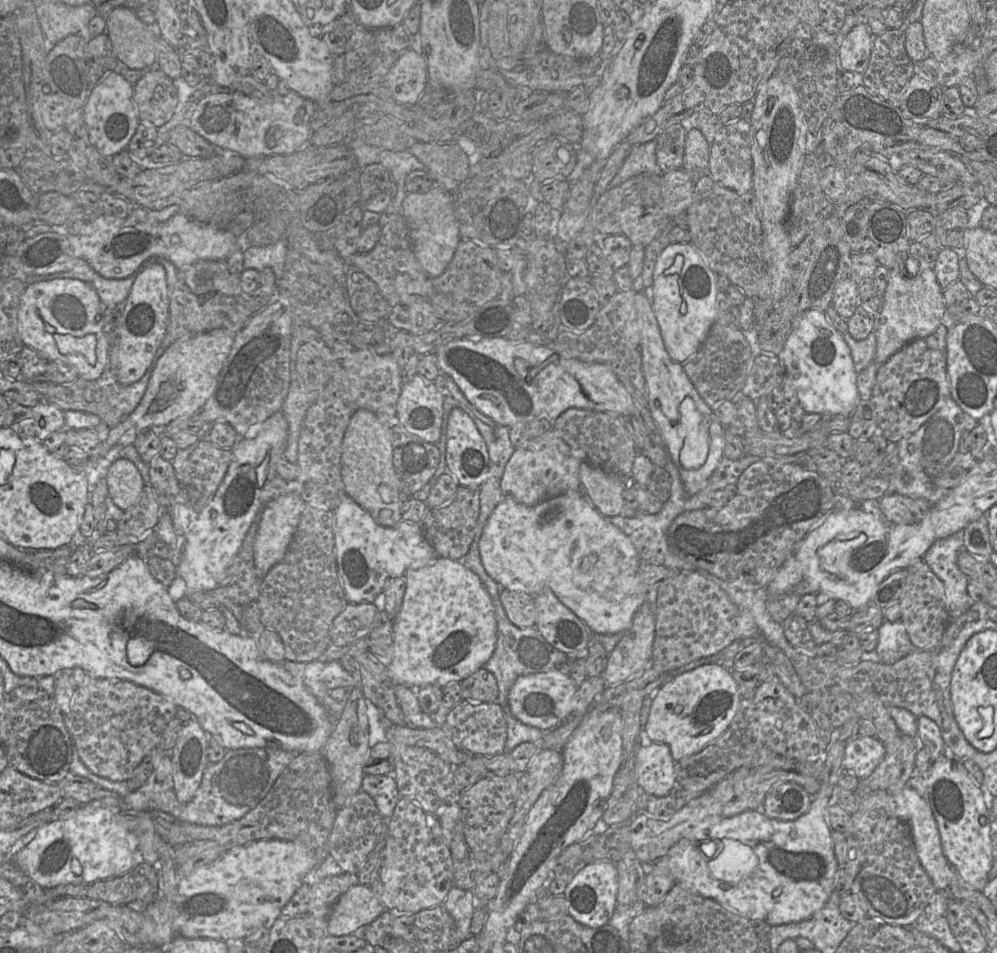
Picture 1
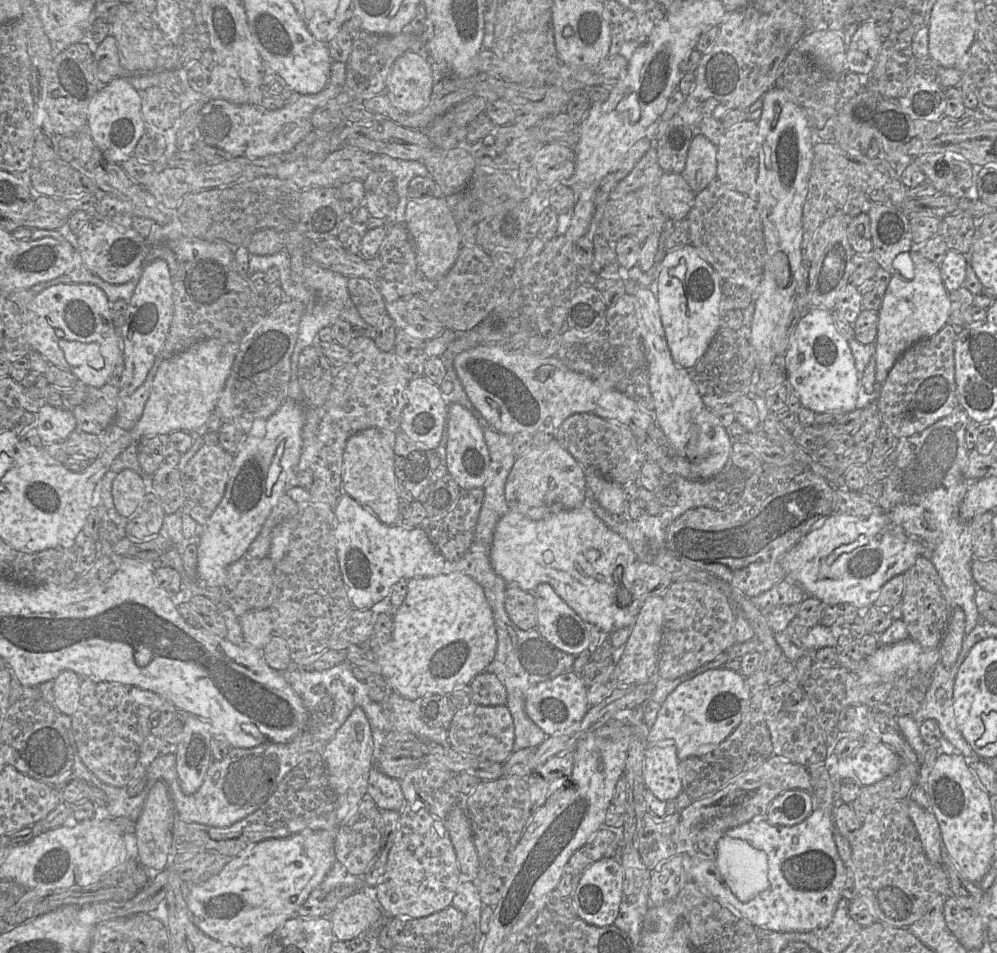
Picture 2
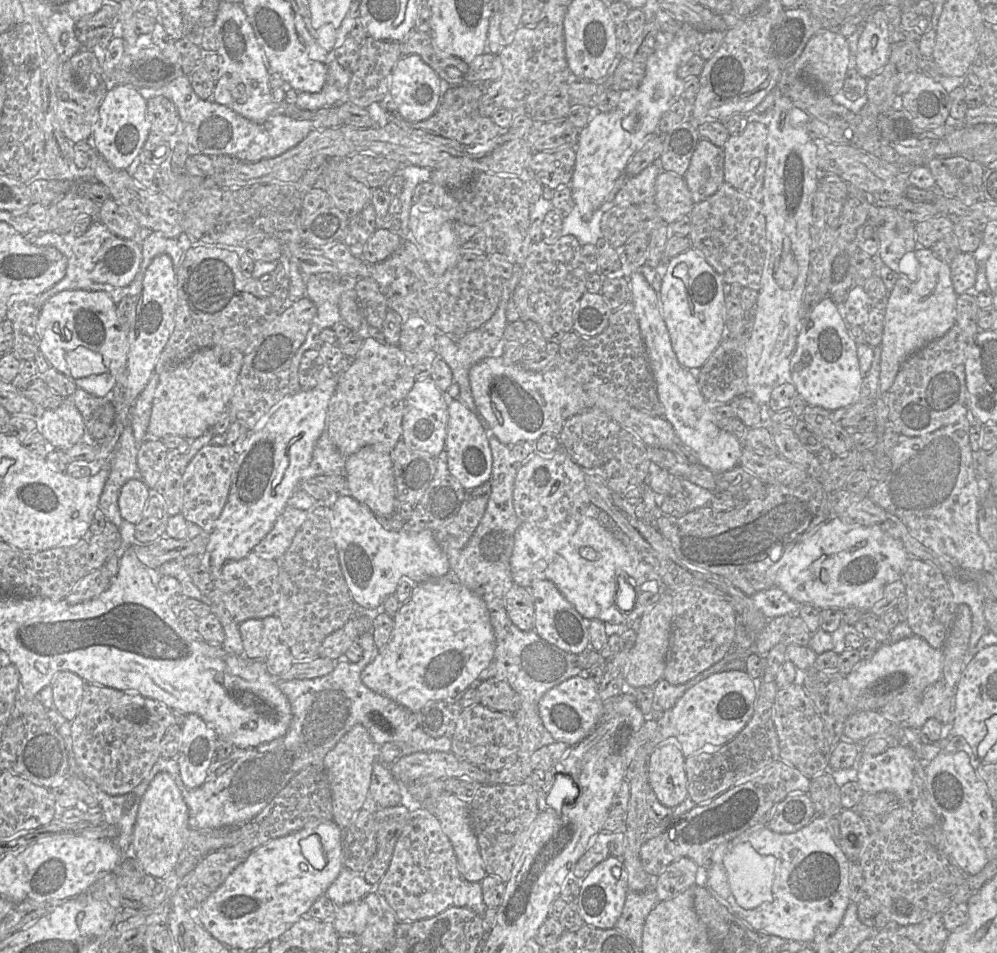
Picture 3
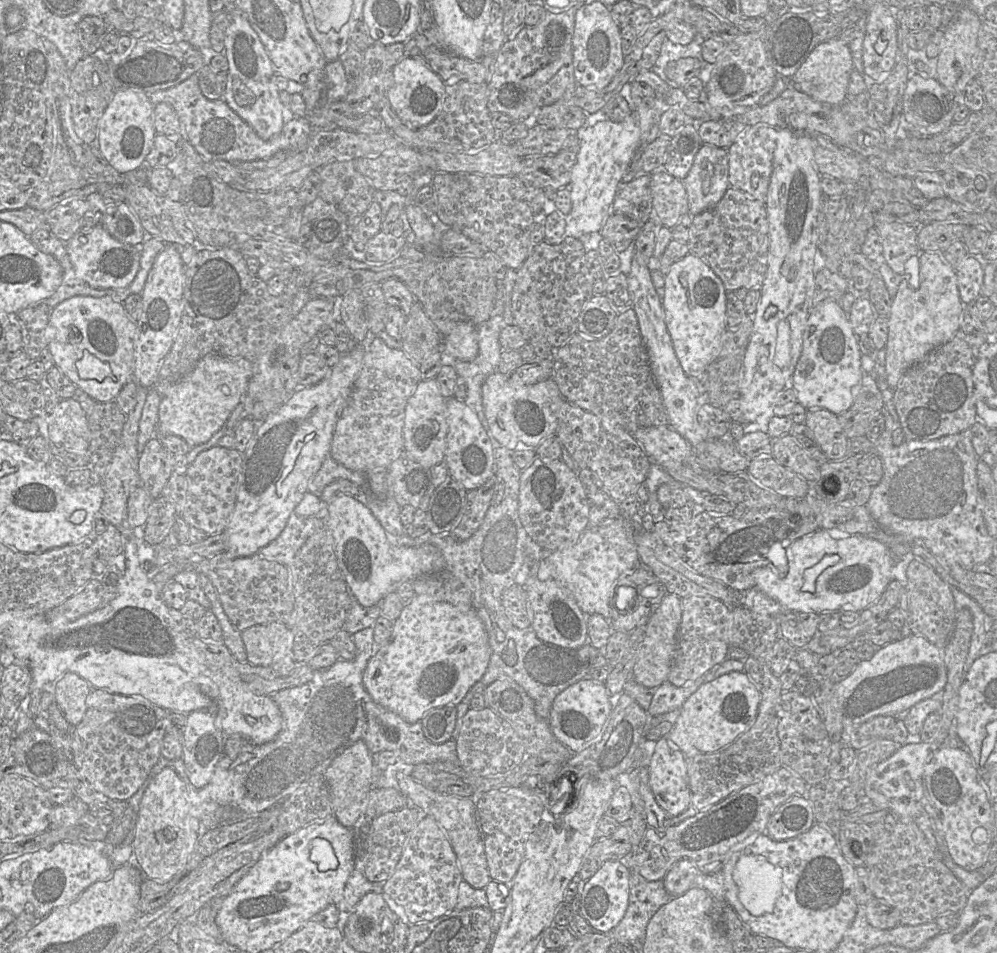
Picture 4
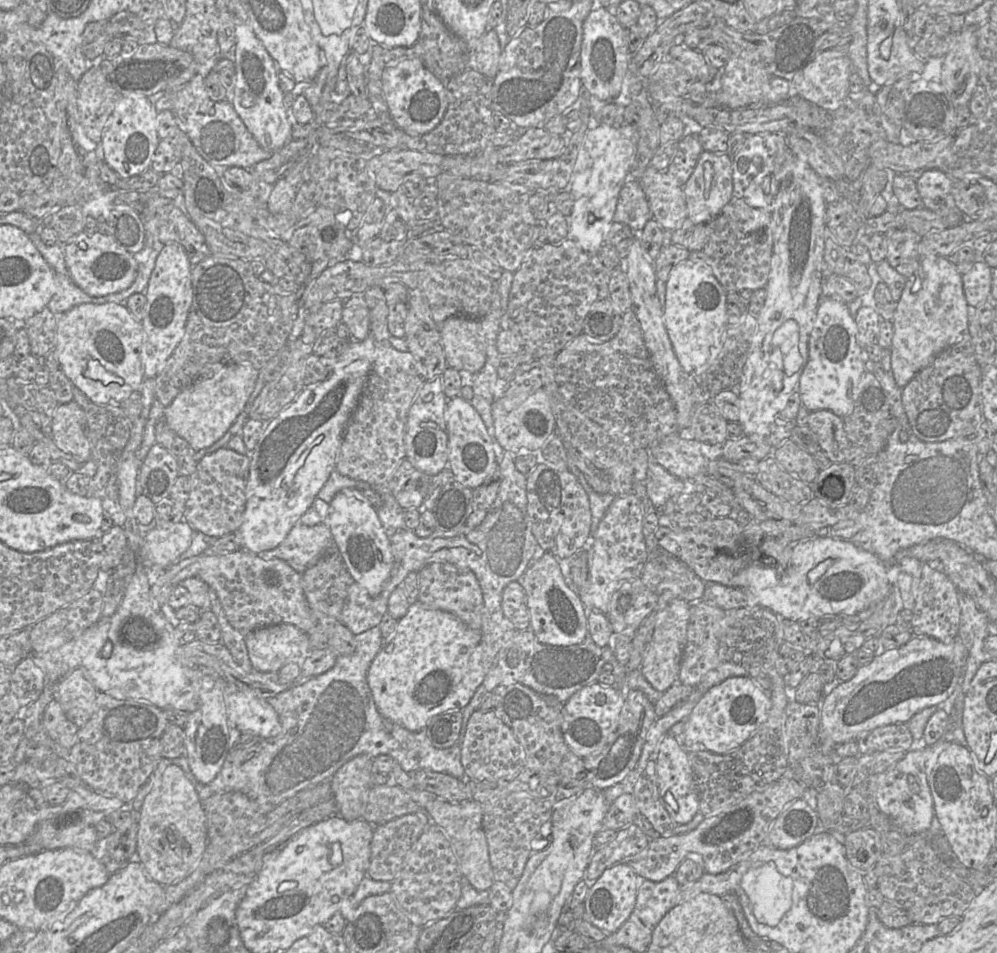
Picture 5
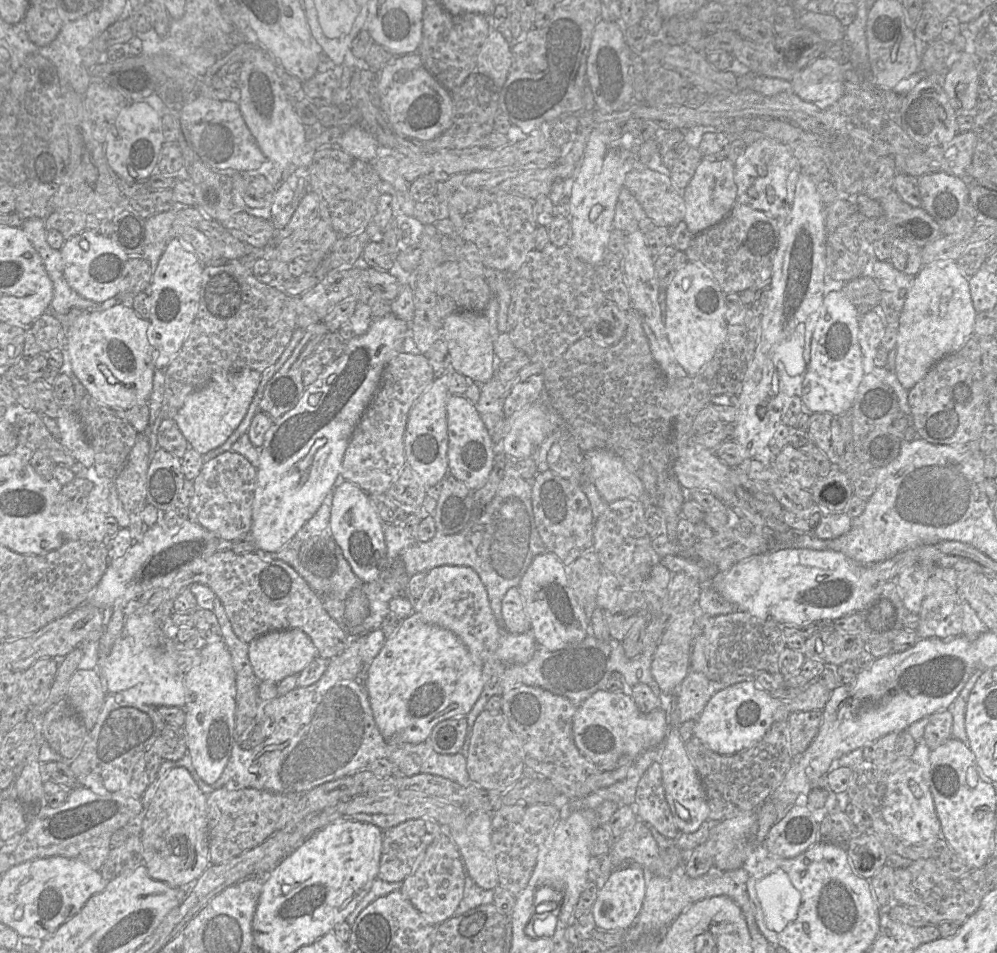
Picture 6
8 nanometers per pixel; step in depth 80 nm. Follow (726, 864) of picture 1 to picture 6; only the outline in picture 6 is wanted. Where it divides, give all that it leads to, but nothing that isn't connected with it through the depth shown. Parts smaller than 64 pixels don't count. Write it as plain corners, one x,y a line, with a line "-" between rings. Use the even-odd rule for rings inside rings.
778,869
757,881
756,893
769,929
783,931
798,919
796,912
801,909
801,896
783,870

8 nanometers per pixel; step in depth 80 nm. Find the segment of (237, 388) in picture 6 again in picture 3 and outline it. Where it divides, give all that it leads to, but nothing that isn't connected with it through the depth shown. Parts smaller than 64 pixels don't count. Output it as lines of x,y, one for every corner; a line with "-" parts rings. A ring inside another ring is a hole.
209,347
198,350
175,367
162,372
153,399
147,438
162,440
165,436
177,435
191,441
208,431
218,421
219,416
229,409
243,357
244,353
238,350
219,350

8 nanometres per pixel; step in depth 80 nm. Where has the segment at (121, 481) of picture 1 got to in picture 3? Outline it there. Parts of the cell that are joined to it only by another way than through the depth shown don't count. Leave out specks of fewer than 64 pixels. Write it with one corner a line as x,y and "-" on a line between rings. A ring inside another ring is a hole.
131,479
121,488
118,505
121,516
132,524
138,524
144,514
150,488
143,480

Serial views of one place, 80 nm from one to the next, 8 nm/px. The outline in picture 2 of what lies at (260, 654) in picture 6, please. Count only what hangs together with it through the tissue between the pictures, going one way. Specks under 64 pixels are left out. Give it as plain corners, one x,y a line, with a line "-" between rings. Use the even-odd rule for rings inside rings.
268,609
250,610
239,617
245,644
262,650
274,634

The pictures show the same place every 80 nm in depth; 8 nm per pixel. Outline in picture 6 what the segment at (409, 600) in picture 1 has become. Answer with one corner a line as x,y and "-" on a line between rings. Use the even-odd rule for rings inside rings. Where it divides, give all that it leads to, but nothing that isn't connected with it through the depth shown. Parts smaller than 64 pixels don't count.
413,611
408,617
402,620
394,635
385,640
383,647
374,658
368,670
366,687
374,719
382,735
393,743
416,744
428,739
433,727
440,721
457,716
466,716
479,698
483,689
482,662
483,661
479,658
471,655
467,647
453,632
437,625
427,623
418,612

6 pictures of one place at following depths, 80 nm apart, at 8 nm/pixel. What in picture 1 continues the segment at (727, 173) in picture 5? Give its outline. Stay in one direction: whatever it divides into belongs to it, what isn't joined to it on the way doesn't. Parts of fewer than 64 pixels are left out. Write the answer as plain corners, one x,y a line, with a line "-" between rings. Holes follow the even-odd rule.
696,128
686,133
682,168
697,177
706,173
709,163
710,143

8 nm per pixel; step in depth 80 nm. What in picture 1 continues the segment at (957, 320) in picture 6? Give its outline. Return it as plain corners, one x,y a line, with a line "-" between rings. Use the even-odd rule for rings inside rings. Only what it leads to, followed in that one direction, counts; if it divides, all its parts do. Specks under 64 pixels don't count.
901,258
899,268
893,268
889,272
889,281
882,304
876,314
874,362
879,366
912,340
931,335
944,319
946,305
943,289
939,285
933,269
934,264
923,259
912,258
918,264
917,273
913,277
907,277
905,259

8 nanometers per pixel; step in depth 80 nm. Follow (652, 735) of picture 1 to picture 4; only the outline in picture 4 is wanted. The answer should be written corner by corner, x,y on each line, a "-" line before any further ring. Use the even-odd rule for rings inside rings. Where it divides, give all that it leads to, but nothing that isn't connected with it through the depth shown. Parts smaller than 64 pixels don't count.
729,672
701,685
679,709
679,716
668,734
686,758
698,754
716,753
732,745
755,723
761,702
760,684
755,684
746,672

